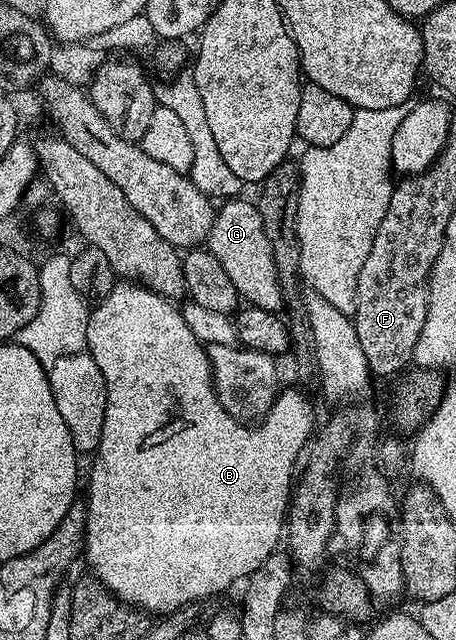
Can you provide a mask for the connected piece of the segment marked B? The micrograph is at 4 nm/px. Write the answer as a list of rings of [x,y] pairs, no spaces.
[[[117,284],[105,298],[99,299],[100,306],[91,311],[88,316],[87,353],[102,368],[102,376],[106,380],[108,403],[106,404],[106,420],[102,424],[102,440],[98,444],[92,466],[92,475],[88,478],[88,498],[86,505],[86,532],[82,543],[82,554],[92,565],[91,573],[121,602],[137,607],[156,616],[167,616],[175,611],[191,607],[191,602],[200,602],[211,594],[220,594],[228,590],[236,581],[247,579],[267,557],[278,550],[282,535],[286,530],[286,515],[288,504],[294,489],[294,474],[296,457],[301,457],[302,451],[309,445],[314,431],[317,429],[316,410],[312,402],[300,390],[279,391],[276,402],[268,410],[264,419],[251,429],[245,423],[239,422],[222,404],[212,387],[212,365],[208,359],[207,349],[186,328],[181,307],[175,301],[155,294],[139,284]]]

